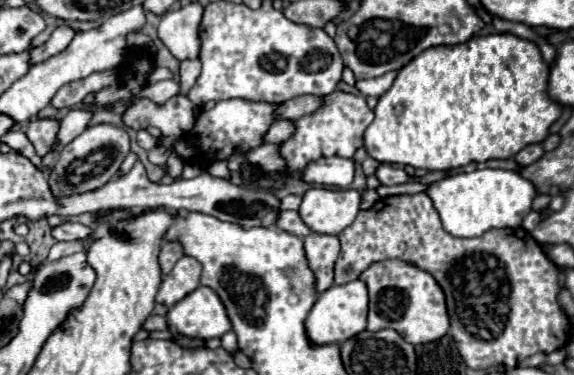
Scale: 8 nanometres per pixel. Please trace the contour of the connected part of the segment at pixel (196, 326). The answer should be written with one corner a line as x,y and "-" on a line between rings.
198,287
180,299
174,307
168,309
166,321
172,333
204,341
222,337
232,329
224,305
220,299
216,299
216,293
210,287

